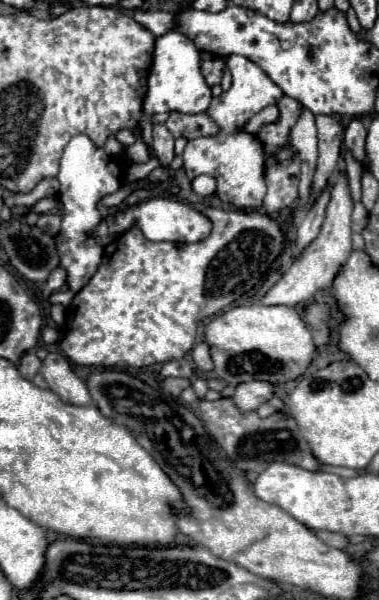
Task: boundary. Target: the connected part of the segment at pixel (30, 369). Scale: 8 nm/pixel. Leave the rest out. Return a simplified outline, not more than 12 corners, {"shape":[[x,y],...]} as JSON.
{"shape":[[33,352],[19,360],[17,370],[23,378],[33,380],[41,360]]}

